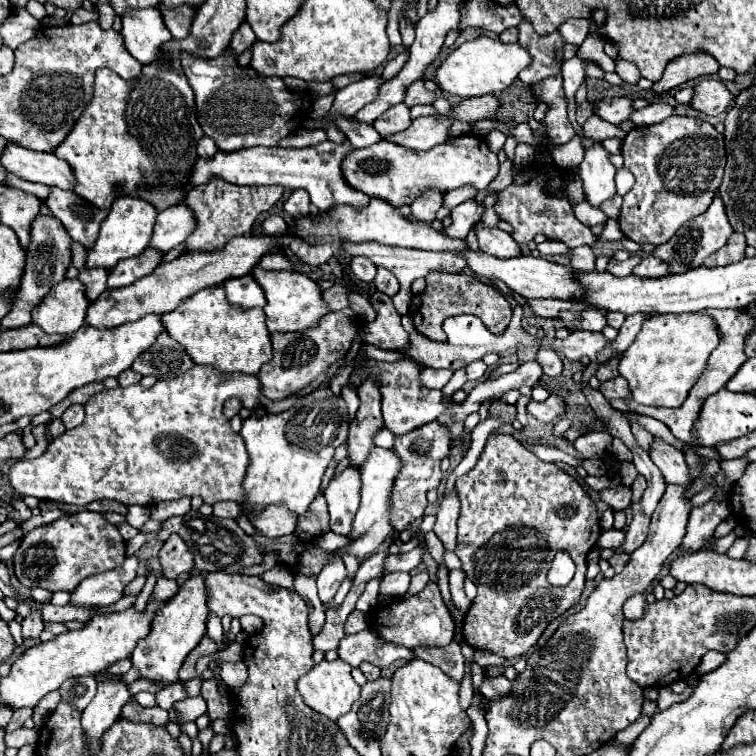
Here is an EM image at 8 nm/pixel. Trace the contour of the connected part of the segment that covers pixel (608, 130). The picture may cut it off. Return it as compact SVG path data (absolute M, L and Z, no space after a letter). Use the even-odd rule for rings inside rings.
M591 116L591 118L583 124L583 134L585 134L587 138L591 138L591 140L600 142L607 138L624 139L626 136L626 133L618 126L601 120L599 116Z

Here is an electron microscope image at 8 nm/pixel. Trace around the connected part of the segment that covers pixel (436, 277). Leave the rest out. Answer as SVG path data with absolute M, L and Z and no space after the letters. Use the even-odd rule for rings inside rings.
M429 274L427 278L427 288L413 296L411 306L409 306L409 316L413 318L413 324L417 328L417 332L425 334L431 340L445 340L445 332L441 328L443 320L449 316L459 316L459 314L473 314L479 316L483 320L483 324L489 328L489 332L501 334L505 332L505 328L509 326L511 320L511 306L505 300L505 296L495 290L493 286L483 284L479 278L475 276L467 276L467 274L457 274L457 276L445 276L445 274Z

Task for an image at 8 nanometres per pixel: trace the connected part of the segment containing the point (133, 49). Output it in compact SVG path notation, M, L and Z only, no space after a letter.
M143 8L137 12L127 12L123 20L123 38L131 56L141 64L153 64L159 60L169 60L163 52L163 44L173 36L163 24L161 12L157 8Z

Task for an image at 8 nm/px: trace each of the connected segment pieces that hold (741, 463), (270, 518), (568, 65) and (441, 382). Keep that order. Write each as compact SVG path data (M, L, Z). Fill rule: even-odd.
M735 458L735 460L727 460L727 462L721 462L721 470L729 476L731 484L735 484L735 476L737 474L743 474L743 470L747 468L749 464L749 458Z
M271 504L261 512L253 512L251 524L261 536L267 536L267 538L289 536L289 534L295 534L297 514L285 508L285 504Z
M577 56L571 58L571 60L565 60L563 66L561 66L561 74L563 74L563 82L565 82L565 94L569 96L569 118L571 118L571 124L573 124L573 122L577 124L573 98L575 98L577 88L579 88L579 86L583 84L583 80L585 80L583 62L581 62Z
M423 368L421 370L421 382L427 386L427 388L443 388L449 380L451 380L453 372L449 370L433 370L433 368Z

